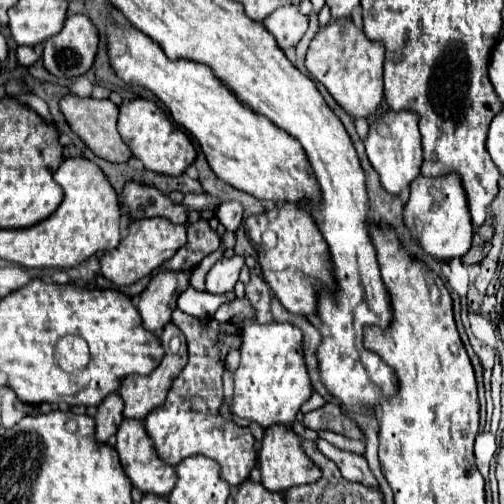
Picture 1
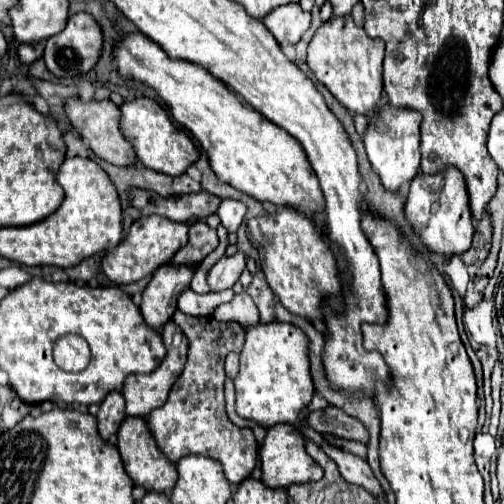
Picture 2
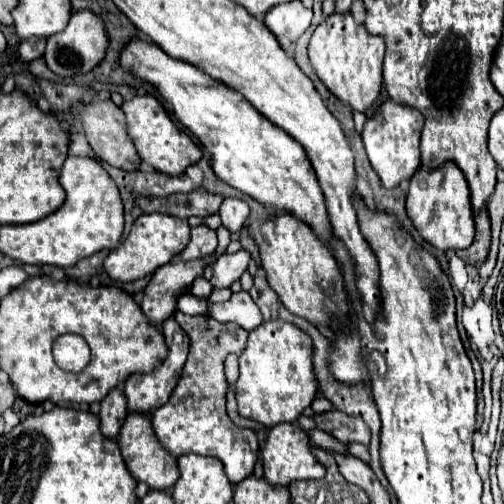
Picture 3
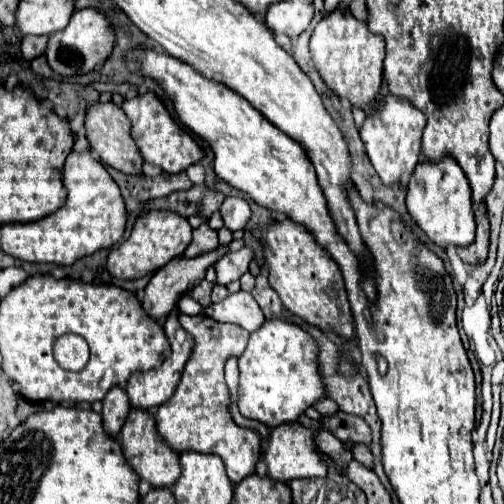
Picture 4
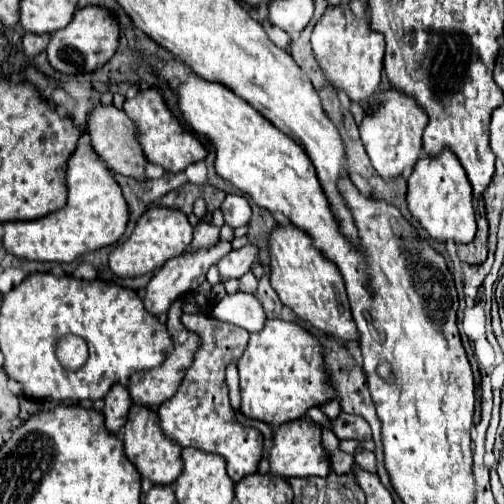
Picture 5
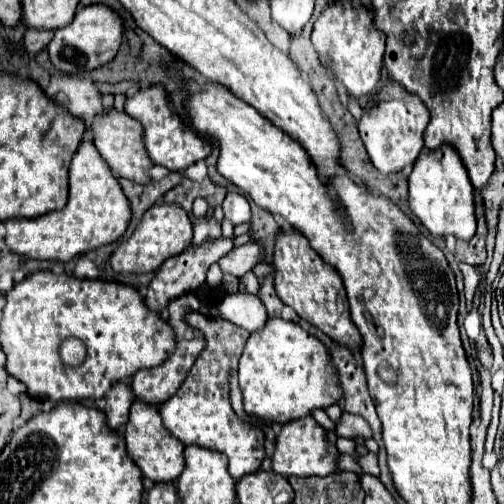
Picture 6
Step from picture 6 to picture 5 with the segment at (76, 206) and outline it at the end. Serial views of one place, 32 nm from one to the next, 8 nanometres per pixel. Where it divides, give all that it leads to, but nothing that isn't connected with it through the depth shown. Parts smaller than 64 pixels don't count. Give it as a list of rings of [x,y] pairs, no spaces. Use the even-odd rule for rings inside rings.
[[[90,146],[76,148],[68,158],[68,202],[64,208],[32,220],[32,222],[6,222],[2,244],[6,252],[38,262],[70,264],[76,258],[112,246],[120,240],[128,222],[128,206],[120,186],[112,178],[110,170],[100,162]]]

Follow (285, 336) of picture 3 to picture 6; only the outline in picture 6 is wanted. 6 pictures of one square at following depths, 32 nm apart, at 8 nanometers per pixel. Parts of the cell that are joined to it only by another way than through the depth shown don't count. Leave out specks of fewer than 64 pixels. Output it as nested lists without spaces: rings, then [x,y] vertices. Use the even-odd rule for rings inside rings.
[[[270,318],[262,330],[250,334],[240,356],[238,376],[244,412],[272,424],[308,416],[310,410],[326,408],[342,398],[326,346],[300,324],[282,318]]]

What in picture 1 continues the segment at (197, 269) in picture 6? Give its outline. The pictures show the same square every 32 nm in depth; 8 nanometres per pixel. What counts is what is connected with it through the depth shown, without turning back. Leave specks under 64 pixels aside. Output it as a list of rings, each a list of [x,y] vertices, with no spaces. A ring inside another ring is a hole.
[[[158,270],[148,288],[140,294],[138,312],[142,318],[142,326],[154,334],[160,334],[164,326],[170,322],[170,314],[176,308],[176,300],[180,292],[188,288],[190,272],[168,272]]]

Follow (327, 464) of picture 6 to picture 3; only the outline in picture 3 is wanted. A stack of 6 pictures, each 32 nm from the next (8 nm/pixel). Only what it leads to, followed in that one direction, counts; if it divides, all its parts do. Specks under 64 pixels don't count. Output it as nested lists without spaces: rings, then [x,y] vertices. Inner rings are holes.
[[[278,424],[268,430],[266,444],[262,448],[262,464],[264,464],[264,478],[272,486],[288,486],[296,480],[320,480],[324,478],[326,470],[316,458],[312,458],[308,450],[308,434],[298,424]]]

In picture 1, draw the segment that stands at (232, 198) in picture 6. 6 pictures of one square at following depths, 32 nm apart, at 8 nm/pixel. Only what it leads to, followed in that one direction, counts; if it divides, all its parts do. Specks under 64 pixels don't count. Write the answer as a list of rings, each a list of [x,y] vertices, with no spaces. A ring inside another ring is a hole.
[[[222,202],[220,206],[218,206],[218,212],[216,212],[216,216],[218,216],[218,220],[220,220],[220,224],[226,228],[226,230],[230,230],[230,232],[236,232],[236,228],[240,226],[240,222],[242,222],[242,204],[238,204],[238,202]]]

